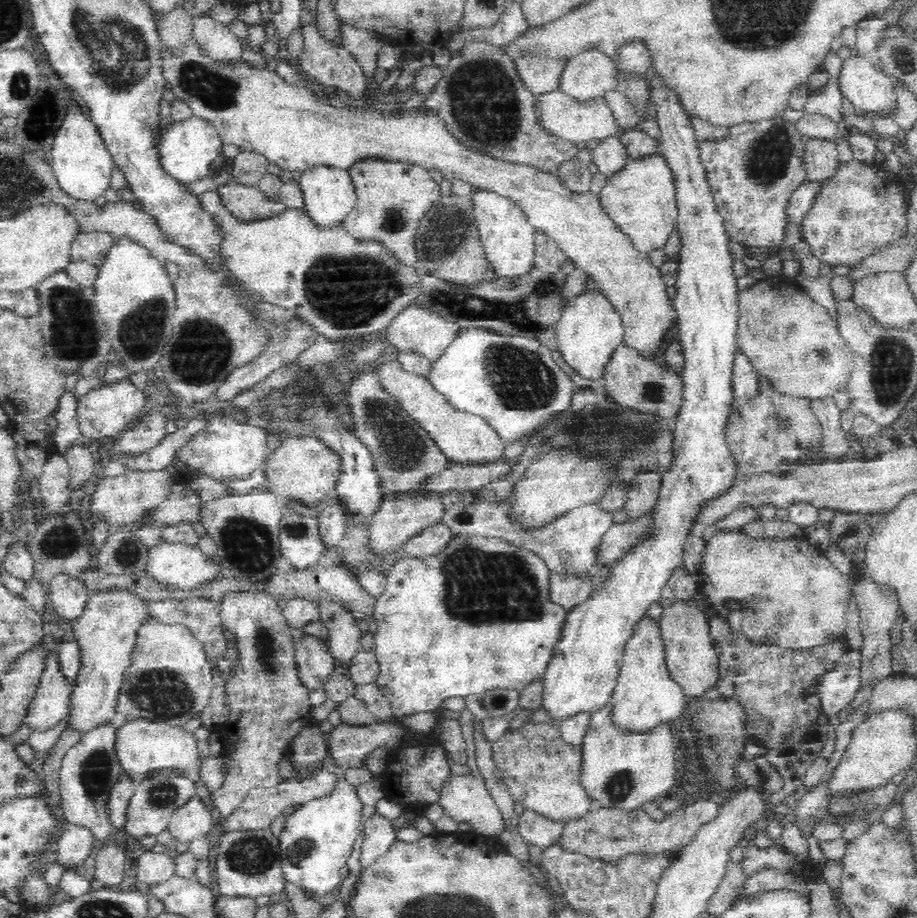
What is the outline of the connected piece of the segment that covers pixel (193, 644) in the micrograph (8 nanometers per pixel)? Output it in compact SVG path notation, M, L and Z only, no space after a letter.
M148 620L148 624L138 632L130 664L123 676L124 682L117 690L114 714L126 714L130 719L145 718L170 726L183 725L209 706L214 678L212 668L200 641L185 626Z

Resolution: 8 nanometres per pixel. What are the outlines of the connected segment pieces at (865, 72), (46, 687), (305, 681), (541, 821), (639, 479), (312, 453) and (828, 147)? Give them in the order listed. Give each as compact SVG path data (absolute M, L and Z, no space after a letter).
M855 52L843 61L839 76L842 94L854 103L860 112L877 116L892 116L897 97L891 78L882 70Z
M58 649L48 651L24 723L32 723L38 731L54 726L70 712L73 690L74 683L62 672Z
M305 634L300 642L293 646L293 649L297 680L300 681L302 686L312 691L322 690L326 677L334 669L334 659L331 653L327 651L326 643L314 636Z
M524 809L516 816L518 818L518 832L528 844L535 844L541 848L557 842L565 821L548 818L535 810Z
M636 472L631 476L628 484L628 498L625 510L630 517L648 515L661 486L661 474L659 472Z
M309 433L288 436L264 460L266 482L262 488L280 499L293 499L303 506L315 509L324 498L334 494L338 474L340 474L340 459L335 453L326 449L318 439L313 438Z
M811 138L805 140L804 161L807 177L825 181L836 174L842 164L838 157L835 138Z

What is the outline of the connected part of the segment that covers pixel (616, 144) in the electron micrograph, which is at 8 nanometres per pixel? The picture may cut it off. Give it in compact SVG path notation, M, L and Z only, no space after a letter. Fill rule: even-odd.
M618 135L600 139L598 145L590 152L592 161L598 166L598 170L606 176L624 166L625 160L629 157L629 152Z

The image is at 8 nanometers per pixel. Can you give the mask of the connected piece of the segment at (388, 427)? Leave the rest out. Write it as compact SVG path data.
M375 373L354 379L347 394L355 419L355 434L364 441L372 456L372 467L380 493L396 494L424 487L431 476L442 473L452 464L440 451L429 433L412 421L389 394L377 384Z

